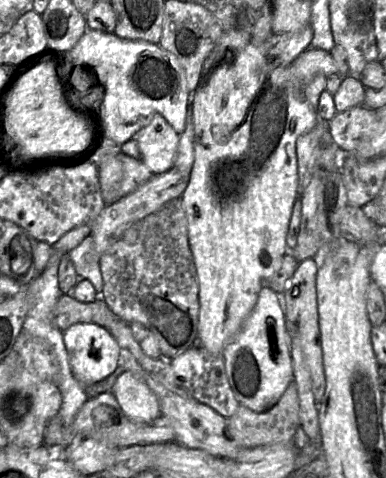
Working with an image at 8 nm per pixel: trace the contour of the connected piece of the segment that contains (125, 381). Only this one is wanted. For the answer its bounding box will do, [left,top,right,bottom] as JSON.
[112,372,162,423]

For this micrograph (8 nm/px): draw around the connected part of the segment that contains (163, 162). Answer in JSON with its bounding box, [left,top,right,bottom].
[133,113,179,175]

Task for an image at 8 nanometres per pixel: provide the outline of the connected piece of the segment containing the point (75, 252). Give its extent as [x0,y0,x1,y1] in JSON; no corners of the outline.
[69,236,103,296]

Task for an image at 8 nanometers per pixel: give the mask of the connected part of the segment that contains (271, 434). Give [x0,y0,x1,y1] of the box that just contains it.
[225,382,300,448]

